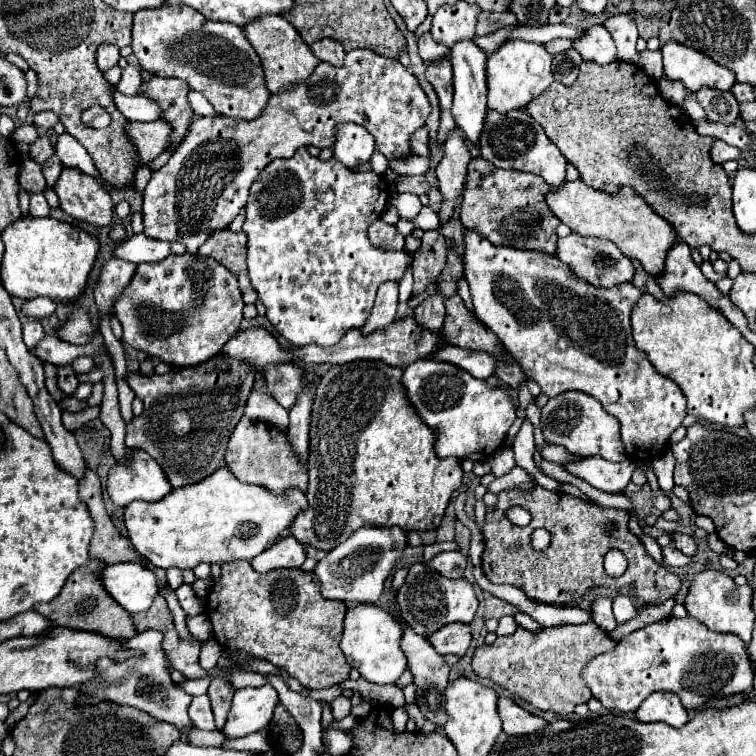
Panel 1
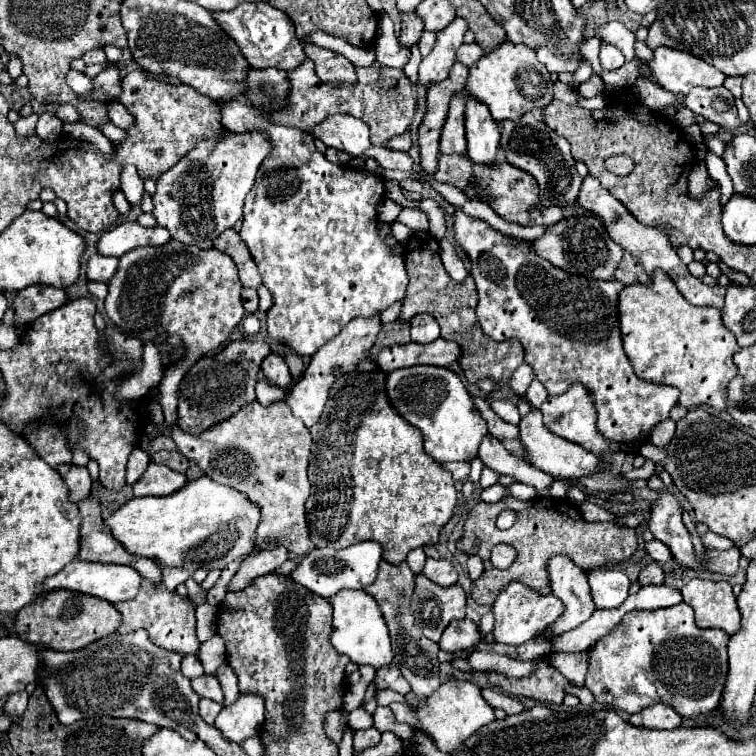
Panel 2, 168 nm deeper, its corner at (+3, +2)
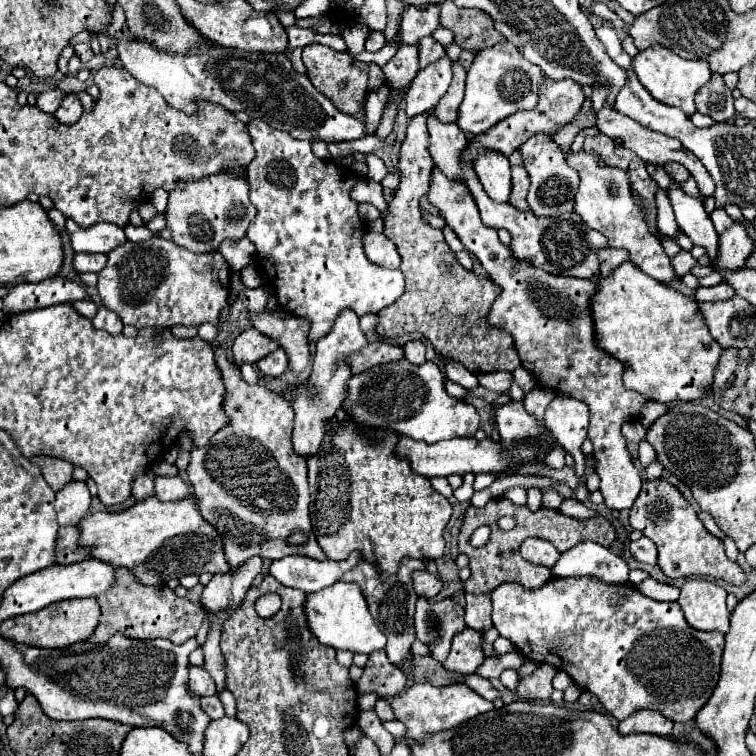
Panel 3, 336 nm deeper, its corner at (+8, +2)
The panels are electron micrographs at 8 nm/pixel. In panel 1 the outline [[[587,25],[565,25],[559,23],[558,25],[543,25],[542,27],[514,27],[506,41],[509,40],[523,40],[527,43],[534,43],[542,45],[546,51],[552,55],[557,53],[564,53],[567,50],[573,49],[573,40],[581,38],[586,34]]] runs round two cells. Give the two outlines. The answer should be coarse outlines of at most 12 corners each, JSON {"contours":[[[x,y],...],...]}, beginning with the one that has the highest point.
{"contours":[[[586,24],[514,27],[506,41],[544,45],[558,38],[577,40]],[[554,39],[542,45],[552,55],[573,49],[571,39]]]}

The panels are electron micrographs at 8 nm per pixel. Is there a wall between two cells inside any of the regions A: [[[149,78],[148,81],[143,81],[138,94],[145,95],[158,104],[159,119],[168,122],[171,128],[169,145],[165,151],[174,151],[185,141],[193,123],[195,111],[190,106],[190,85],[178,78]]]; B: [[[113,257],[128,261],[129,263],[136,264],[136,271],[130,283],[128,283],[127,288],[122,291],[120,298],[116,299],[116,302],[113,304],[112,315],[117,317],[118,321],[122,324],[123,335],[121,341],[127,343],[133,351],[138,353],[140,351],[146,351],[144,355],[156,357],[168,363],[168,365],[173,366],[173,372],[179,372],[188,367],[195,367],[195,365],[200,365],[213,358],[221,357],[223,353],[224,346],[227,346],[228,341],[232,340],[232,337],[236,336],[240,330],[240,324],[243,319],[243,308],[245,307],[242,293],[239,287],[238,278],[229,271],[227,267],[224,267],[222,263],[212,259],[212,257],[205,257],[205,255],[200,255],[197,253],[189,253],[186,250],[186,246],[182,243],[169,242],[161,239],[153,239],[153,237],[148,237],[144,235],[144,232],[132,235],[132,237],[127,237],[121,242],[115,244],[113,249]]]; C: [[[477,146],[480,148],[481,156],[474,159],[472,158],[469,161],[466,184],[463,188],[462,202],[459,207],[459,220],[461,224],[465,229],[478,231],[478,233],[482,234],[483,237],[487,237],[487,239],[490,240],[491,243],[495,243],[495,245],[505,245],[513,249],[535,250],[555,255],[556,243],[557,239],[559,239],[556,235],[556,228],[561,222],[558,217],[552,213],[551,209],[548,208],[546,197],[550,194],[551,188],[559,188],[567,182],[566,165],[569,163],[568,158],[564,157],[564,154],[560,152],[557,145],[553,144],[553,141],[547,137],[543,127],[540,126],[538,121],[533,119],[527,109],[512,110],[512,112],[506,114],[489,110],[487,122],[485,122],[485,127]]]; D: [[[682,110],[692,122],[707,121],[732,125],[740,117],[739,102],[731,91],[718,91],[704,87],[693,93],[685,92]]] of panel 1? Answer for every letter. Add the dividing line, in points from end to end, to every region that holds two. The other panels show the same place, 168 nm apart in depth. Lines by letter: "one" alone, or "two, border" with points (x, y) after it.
A: one
B: two, border (187, 252), (173, 253), (155, 261), (144, 261), (137, 266)
C: two, border (480, 156), (500, 168), (531, 172), (539, 176), (551, 187)
D: two, border (694, 93), (700, 106), (707, 118)

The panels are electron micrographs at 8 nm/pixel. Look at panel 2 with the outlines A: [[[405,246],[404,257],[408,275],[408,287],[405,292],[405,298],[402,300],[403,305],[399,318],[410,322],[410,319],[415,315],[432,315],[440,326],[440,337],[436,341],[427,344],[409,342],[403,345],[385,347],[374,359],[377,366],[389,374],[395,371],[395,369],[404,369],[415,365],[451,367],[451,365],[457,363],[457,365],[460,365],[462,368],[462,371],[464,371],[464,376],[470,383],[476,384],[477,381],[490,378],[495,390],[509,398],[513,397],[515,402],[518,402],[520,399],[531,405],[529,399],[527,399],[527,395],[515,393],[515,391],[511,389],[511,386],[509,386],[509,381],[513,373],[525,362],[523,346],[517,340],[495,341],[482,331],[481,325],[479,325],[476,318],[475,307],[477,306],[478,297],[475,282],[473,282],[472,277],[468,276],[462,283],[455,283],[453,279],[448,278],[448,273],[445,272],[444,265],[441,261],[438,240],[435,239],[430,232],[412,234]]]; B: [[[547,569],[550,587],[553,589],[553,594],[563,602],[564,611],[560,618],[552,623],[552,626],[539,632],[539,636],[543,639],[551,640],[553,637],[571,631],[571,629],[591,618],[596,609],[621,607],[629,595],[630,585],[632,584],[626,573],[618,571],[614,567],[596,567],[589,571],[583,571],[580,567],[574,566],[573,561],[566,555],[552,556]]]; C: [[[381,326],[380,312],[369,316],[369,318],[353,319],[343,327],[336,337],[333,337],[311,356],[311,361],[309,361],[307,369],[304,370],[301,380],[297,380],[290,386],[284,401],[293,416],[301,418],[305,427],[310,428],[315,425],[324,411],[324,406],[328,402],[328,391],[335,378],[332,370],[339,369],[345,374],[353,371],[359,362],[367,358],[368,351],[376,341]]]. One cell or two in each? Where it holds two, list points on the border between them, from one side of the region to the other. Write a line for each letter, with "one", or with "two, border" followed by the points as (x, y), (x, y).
A: two, border (440, 335), (442, 338), (453, 340), (458, 344), (462, 350), (460, 364)
B: two, border (586, 571), (589, 590), (596, 608)
C: one

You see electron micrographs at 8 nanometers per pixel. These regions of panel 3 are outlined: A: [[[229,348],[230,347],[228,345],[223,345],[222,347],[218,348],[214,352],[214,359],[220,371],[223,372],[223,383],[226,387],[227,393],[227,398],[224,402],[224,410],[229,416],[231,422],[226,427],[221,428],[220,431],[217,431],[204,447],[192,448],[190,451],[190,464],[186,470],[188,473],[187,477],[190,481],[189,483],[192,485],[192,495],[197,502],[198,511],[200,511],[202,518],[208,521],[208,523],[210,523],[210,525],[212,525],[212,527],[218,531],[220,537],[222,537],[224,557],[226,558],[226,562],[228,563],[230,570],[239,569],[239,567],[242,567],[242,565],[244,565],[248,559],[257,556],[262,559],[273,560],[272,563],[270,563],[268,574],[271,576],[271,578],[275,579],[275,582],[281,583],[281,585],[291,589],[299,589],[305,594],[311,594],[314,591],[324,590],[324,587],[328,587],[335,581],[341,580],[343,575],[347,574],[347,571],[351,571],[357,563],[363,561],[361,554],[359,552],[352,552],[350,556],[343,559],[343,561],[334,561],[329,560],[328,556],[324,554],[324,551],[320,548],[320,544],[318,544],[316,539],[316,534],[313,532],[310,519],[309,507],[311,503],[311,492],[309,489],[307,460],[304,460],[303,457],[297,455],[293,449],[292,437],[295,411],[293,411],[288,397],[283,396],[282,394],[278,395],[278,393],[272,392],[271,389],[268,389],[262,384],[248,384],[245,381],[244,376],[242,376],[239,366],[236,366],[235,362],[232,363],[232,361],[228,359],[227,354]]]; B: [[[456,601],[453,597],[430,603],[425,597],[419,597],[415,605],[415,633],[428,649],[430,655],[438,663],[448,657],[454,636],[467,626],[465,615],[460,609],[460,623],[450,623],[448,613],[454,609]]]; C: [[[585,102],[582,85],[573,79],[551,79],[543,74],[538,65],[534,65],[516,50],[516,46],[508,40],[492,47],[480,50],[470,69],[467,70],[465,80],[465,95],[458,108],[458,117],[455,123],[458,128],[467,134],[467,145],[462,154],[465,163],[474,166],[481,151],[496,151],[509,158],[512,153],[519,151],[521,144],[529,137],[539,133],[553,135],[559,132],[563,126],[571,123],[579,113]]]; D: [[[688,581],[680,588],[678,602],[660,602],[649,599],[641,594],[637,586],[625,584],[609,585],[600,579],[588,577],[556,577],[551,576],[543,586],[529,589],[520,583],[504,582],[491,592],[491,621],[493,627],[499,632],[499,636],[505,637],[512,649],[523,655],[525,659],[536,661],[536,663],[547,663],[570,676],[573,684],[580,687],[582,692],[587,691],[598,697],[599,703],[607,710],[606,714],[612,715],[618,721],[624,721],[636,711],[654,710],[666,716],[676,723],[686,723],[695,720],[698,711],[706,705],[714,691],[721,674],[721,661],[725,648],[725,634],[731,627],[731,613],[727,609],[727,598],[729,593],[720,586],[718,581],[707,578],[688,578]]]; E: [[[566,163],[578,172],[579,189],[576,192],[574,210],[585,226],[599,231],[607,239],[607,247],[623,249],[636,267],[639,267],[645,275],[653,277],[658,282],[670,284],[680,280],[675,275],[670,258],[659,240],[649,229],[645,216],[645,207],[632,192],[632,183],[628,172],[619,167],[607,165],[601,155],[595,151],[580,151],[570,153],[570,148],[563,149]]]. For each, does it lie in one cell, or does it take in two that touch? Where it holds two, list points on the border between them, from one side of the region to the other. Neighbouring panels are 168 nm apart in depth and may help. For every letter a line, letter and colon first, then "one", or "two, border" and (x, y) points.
A: two, border (273, 560), (289, 555), (305, 555), (328, 560)
B: one
C: two, border (543, 74), (537, 102), (532, 107), (517, 110), (486, 132), (468, 137)
D: two, border (678, 602), (685, 620), (694, 628), (706, 631), (719, 630), (724, 634)
E: one

